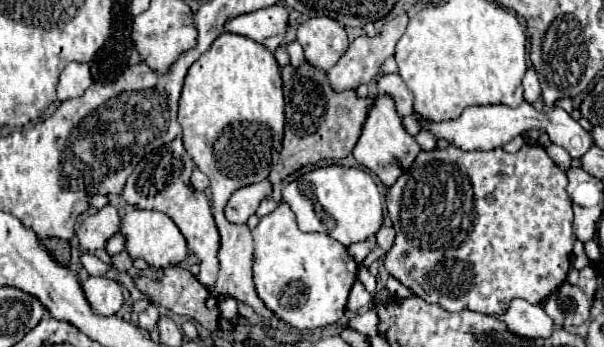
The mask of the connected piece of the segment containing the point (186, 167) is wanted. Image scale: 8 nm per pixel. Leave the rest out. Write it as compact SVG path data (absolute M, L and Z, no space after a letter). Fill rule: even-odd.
M174 138L172 142L152 150L150 154L144 156L142 160L142 170L134 170L124 186L124 200L132 206L144 208L144 210L160 210L166 216L170 216L176 226L182 230L186 236L188 248L198 256L200 260L200 274L198 280L206 286L212 288L220 270L218 262L218 248L220 248L220 234L212 216L210 200L204 192L196 192L190 186L190 174L194 170L194 162L188 156L188 152L182 146L182 138Z

